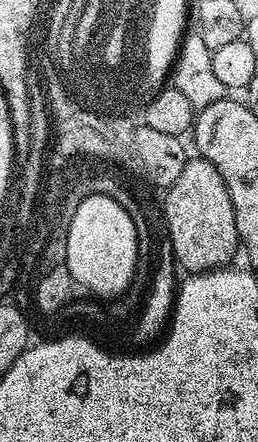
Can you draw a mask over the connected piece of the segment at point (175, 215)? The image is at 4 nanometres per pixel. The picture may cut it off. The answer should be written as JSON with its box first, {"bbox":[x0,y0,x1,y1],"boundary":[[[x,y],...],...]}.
{"bbox":[168,155,239,271],"boundary":[[[200,155],[190,156],[173,185],[168,220],[174,262],[182,270],[189,269],[185,271],[208,271],[228,266],[233,252],[238,252],[239,238],[231,195],[227,195],[227,187],[217,168]]]}

